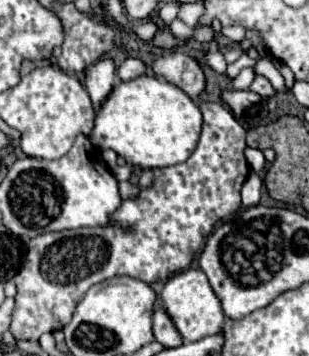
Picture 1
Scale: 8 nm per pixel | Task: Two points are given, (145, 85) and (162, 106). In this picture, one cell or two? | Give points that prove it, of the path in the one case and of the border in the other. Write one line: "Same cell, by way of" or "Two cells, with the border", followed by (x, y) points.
Same cell, by way of (154, 93)

